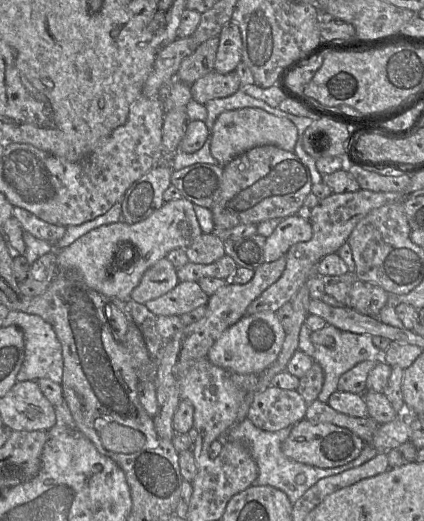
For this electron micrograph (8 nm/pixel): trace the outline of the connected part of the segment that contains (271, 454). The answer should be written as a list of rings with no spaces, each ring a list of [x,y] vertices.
[[[244,419],[231,427],[226,434],[220,438],[225,440],[235,440],[243,444],[250,452],[252,458],[258,466],[258,476],[253,485],[269,485],[283,491],[291,504],[294,504],[313,484],[324,477],[332,476],[348,469],[357,467],[373,457],[379,452],[370,444],[365,444],[359,456],[354,460],[333,468],[318,468],[287,458],[281,450],[282,442],[289,436],[291,427],[285,427],[275,432],[264,431],[257,428],[249,419]]]

